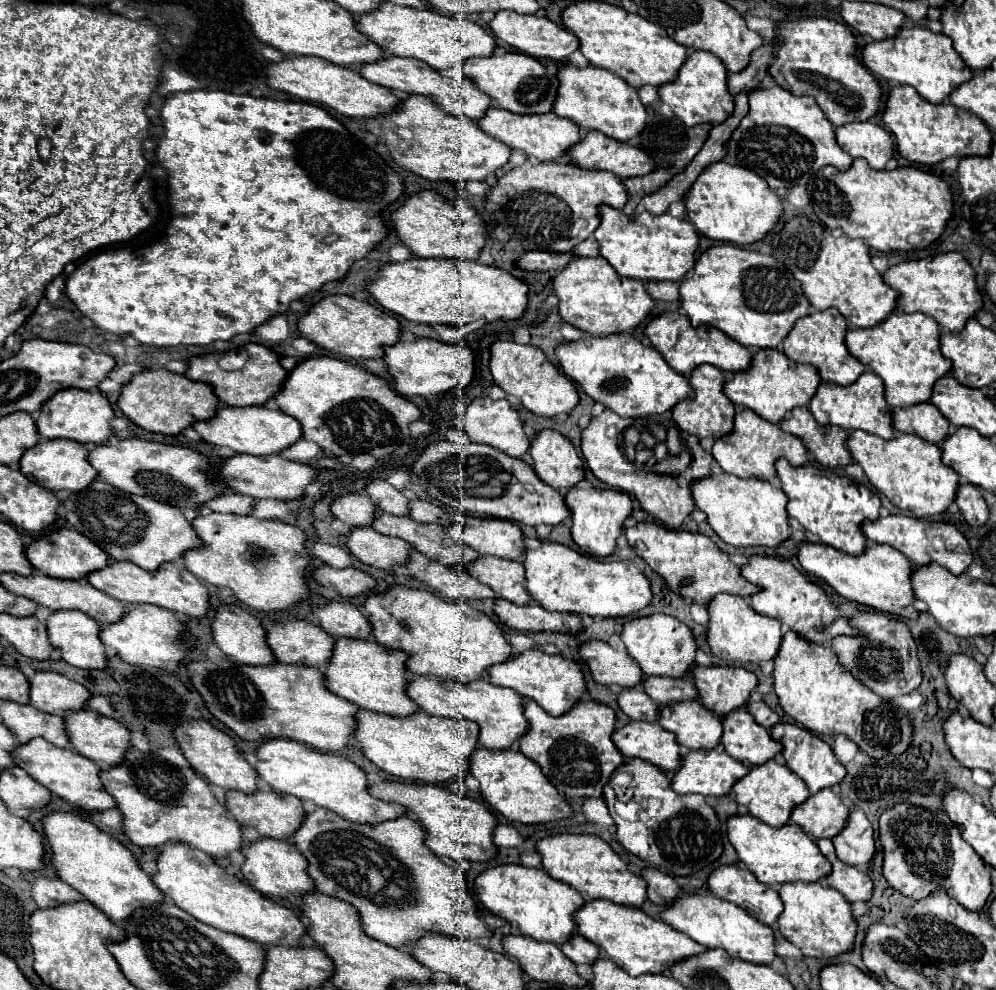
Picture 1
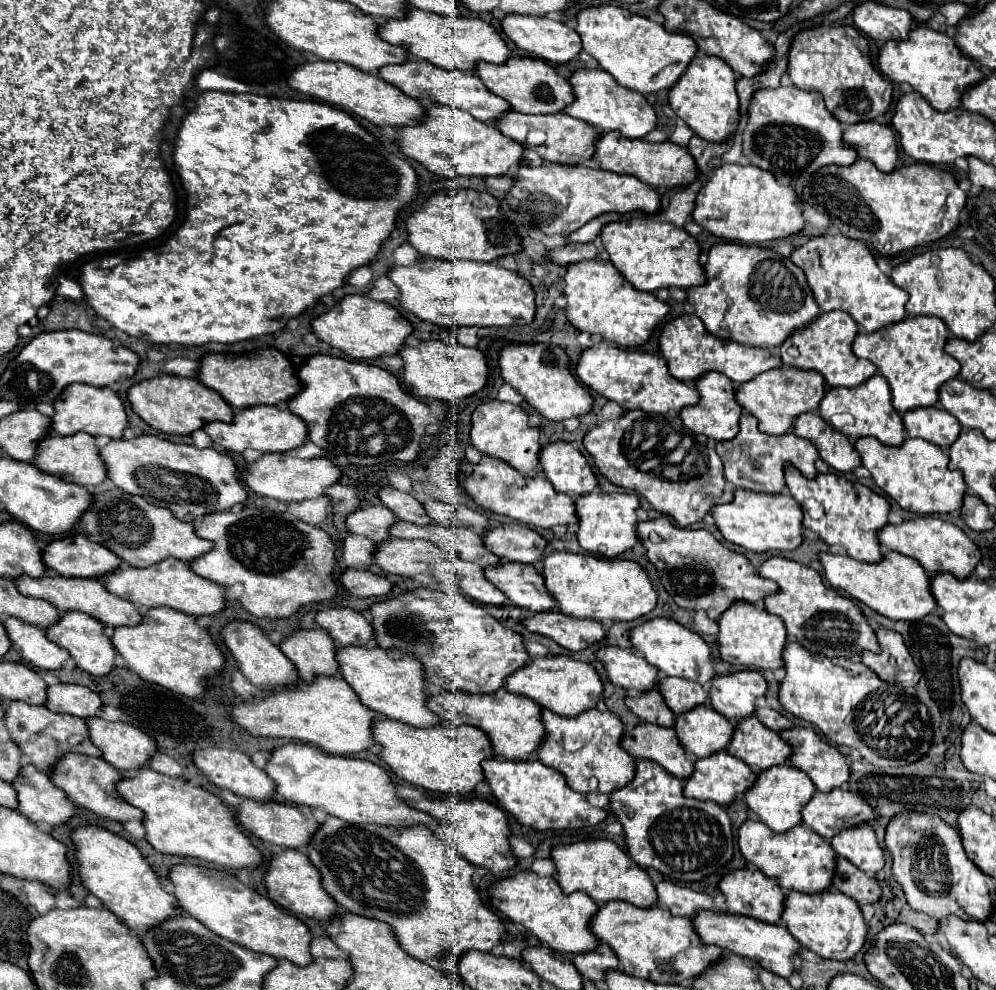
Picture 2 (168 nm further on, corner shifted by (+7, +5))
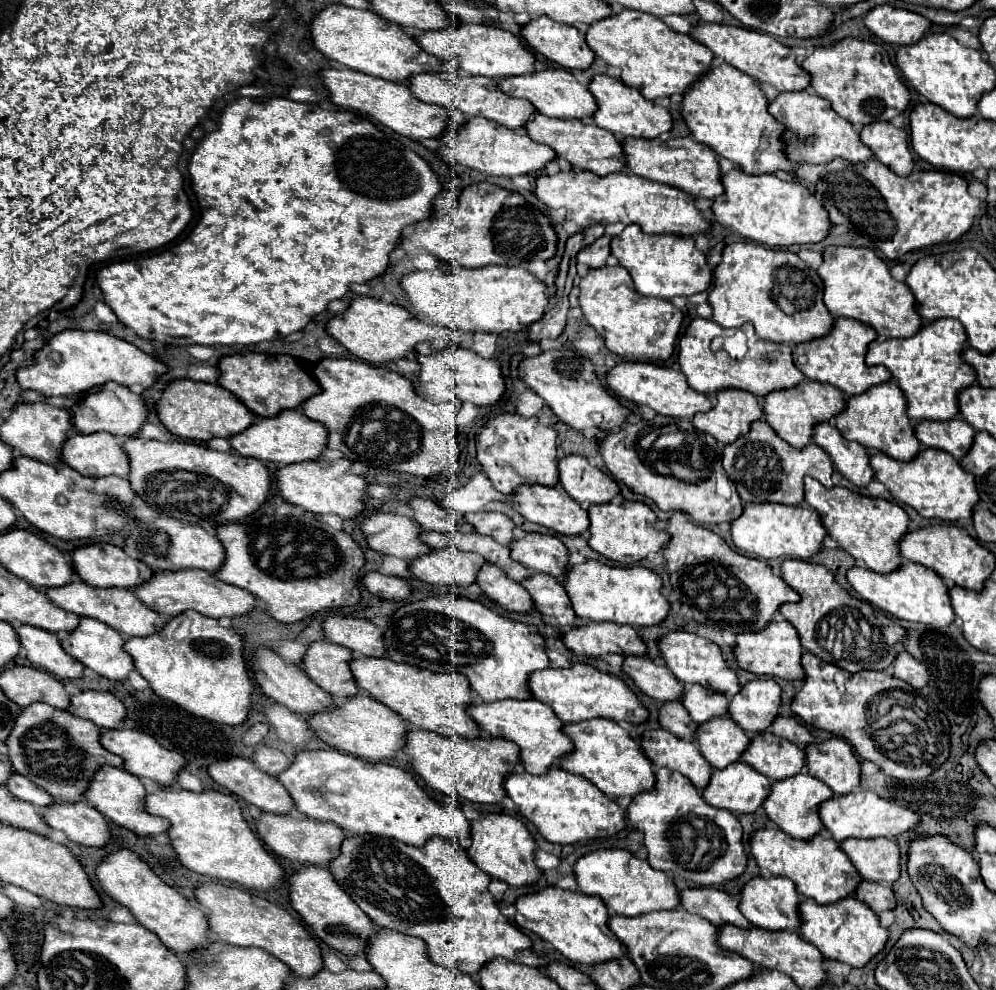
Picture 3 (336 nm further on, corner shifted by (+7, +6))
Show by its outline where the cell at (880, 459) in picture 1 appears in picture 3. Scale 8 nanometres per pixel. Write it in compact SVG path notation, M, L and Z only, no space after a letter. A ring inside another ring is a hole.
M921 449L911 461L897 461L881 451L871 455L869 461L875 471L875 479L881 481L895 501L913 507L921 517L927 519L943 519L957 521L969 519L975 503L979 501L979 493L975 487L975 477L961 469L955 457L937 449Z

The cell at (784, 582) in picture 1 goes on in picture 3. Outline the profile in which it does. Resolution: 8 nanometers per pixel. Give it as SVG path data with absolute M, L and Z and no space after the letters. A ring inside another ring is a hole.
M785 559L781 563L781 579L801 595L799 603L781 605L779 613L795 625L803 649L851 673L863 669L891 669L895 655L901 651L901 637L905 635L905 629L899 623L883 611L875 611L867 601L841 589L833 573L823 565L803 559Z

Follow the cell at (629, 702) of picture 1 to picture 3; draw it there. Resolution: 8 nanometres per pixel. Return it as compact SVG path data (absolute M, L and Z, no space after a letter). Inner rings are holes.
M667 701L659 709L659 723L663 729L671 731L677 737L683 737L685 741L695 741L695 729L697 723L693 723L681 705L681 701Z

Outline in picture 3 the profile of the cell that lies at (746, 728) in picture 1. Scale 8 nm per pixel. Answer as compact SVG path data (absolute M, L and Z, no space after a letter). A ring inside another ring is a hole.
M771 731L753 735L749 749L745 749L741 759L771 781L797 775L805 765L803 749L781 737L777 737L775 741L775 735Z

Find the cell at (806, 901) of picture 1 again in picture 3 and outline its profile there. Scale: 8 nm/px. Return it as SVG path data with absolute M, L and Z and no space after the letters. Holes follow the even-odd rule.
M851 895L829 905L819 905L813 899L803 899L799 903L799 933L805 941L821 949L823 957L843 961L851 967L863 967L869 963L869 959L885 947L889 937L887 929L879 925L877 915Z

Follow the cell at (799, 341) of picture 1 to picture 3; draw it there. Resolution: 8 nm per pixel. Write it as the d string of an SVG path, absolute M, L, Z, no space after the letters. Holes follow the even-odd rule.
M839 317L833 323L831 333L819 337L819 339L813 339L809 343L795 345L793 347L793 361L795 361L797 369L807 375L807 379L829 383L829 385L841 389L847 397L859 395L859 393L865 393L869 387L891 379L891 373L885 367L869 367L865 363L867 345L873 339L877 339L877 333L873 327L863 325L863 323L849 319L849 317Z

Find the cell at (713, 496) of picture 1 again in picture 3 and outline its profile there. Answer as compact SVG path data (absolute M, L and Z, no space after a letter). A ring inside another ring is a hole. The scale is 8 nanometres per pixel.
M753 503L745 505L741 517L731 521L731 539L737 549L761 557L801 557L807 559L821 549L821 541L825 537L825 527L819 521L815 509L807 509L807 505L781 505L781 503Z

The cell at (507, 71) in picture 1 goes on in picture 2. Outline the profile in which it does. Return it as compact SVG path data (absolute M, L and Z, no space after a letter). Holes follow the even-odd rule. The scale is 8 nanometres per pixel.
M511 58L505 66L479 62L477 76L485 82L485 86L489 86L489 90L493 90L493 94L513 102L513 110L523 114L557 114L575 100L569 80L559 76L549 62L537 58Z

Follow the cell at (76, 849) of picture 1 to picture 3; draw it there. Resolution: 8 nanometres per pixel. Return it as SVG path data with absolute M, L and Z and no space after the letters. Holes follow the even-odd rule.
M117 849L109 853L97 867L97 885L101 891L105 891L113 901L127 907L139 925L143 925L147 931L155 933L165 947L169 947L175 953L187 953L191 949L197 949L209 941L209 927L205 913L189 903L183 895L179 895L173 887L165 885L151 869L145 865L145 861L139 859L139 855L131 849Z

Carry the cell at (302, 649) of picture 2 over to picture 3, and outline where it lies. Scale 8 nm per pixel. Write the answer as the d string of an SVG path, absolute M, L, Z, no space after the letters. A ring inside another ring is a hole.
M327 639L309 643L303 655L303 671L331 697L347 699L359 689L349 671L351 651Z

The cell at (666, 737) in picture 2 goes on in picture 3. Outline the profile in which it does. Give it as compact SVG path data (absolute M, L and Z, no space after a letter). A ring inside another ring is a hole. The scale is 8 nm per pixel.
M665 729L643 731L641 749L647 753L655 767L667 767L685 775L697 789L703 789L711 779L711 765L699 753L693 741L675 737Z

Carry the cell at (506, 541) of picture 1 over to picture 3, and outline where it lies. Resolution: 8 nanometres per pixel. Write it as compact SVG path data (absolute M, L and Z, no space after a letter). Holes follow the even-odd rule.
M525 533L525 537L513 539L509 549L511 557L523 563L531 573L549 573L553 577L561 577L569 567L567 549L553 535Z

